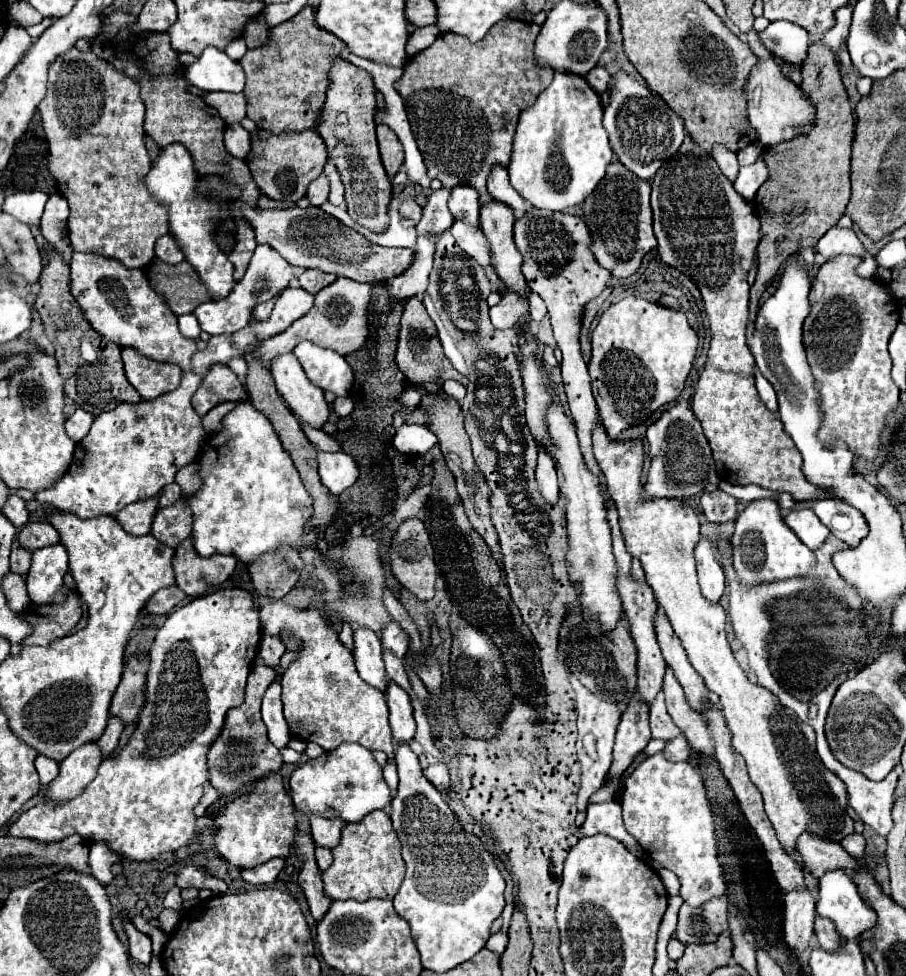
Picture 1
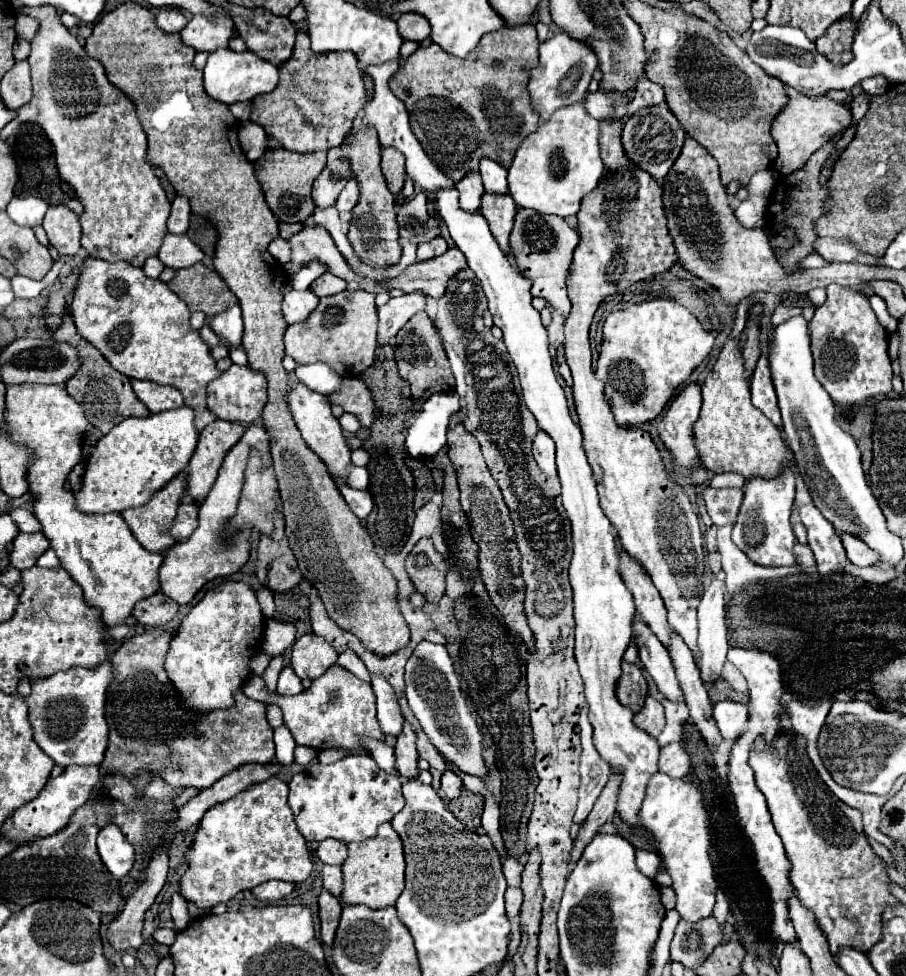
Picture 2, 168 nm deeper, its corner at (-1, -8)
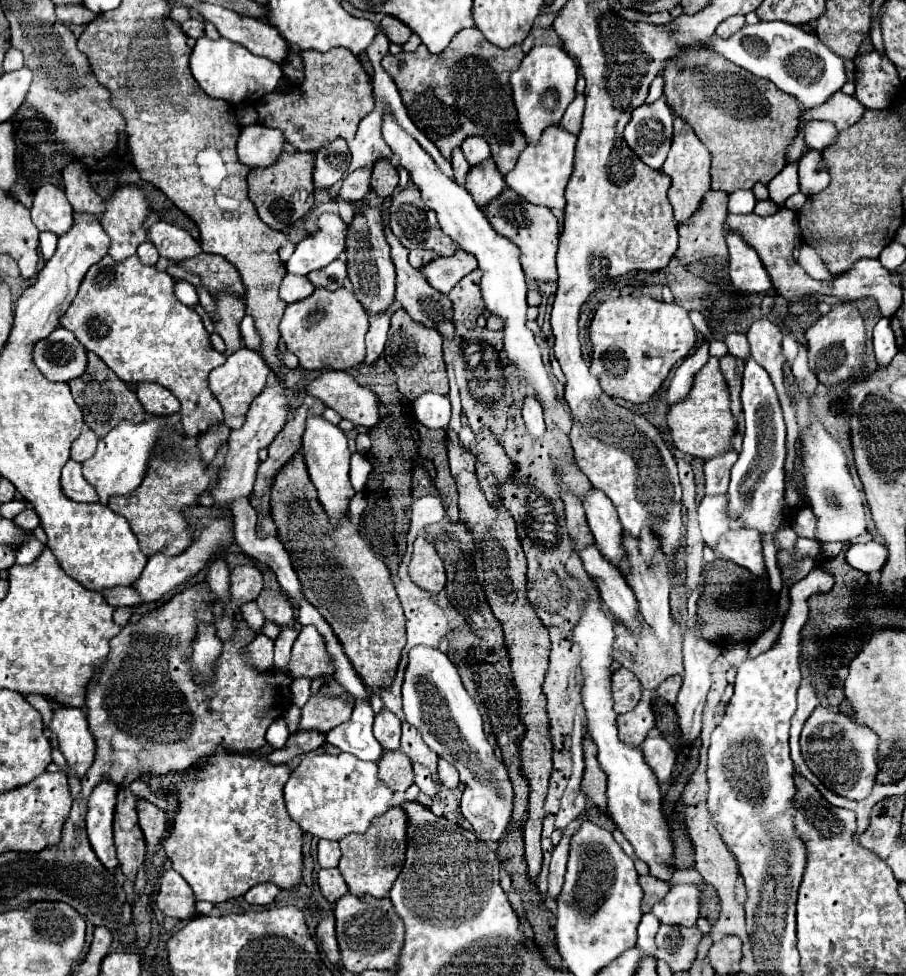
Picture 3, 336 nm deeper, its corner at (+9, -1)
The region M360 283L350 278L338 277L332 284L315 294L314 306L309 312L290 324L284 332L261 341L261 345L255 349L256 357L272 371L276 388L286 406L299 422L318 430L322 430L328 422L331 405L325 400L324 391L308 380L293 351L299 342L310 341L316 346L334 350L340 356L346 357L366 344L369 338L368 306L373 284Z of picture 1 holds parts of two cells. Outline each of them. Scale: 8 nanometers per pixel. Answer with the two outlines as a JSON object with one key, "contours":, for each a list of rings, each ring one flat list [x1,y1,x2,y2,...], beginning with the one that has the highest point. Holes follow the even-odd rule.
{"contours":[[[338,277,332,284,320,290,318,294,315,294,314,306,312,306,309,312,290,324,284,332,277,336,272,336,268,340,261,341,261,345,255,349,256,357,260,358,265,366,269,366,273,358,286,353,293,353,296,345,303,341,310,341,316,344,316,346,321,346,321,348,334,350,334,352,343,357,362,348,369,338,368,306,371,302,373,284,360,283,350,280,350,278]],[[294,353,276,356,268,367,269,370,272,371,272,377,274,377,275,385,280,396,284,399,290,411,294,413,294,416,298,418,299,422,322,430,324,424,329,420,328,416,330,416,331,405,325,400,324,391,314,386,314,384,308,380,306,373,304,373,303,368,300,367]]]}

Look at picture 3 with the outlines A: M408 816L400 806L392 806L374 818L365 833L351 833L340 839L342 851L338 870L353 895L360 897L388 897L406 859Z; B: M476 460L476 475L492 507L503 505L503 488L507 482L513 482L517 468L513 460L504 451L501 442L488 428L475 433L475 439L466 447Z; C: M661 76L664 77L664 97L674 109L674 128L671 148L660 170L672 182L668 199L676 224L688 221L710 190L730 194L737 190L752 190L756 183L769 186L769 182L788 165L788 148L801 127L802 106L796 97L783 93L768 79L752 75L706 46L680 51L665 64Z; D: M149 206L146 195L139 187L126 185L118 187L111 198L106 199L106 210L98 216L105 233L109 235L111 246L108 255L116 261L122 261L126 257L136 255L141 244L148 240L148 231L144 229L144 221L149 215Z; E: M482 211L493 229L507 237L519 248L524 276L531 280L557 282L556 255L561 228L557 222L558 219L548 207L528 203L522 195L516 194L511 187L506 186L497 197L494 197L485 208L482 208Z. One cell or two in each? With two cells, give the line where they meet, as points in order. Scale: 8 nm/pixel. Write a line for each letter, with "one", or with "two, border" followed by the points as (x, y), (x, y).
A: one
B: one
C: two, border (674, 116), (680, 116), (706, 146), (710, 158), (709, 174), (711, 189)
D: one
E: one

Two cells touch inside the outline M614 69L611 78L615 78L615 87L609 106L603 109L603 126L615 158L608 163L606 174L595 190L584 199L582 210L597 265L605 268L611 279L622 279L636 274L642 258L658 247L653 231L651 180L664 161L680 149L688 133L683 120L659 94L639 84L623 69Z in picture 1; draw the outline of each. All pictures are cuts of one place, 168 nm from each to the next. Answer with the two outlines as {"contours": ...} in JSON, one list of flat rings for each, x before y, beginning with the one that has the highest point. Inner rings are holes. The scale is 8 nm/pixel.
{"contours":[[[614,68,615,87,611,90,611,101,603,109,603,126,608,132,610,147,620,162,636,177,651,181,665,160,676,154,686,135,680,116,662,100,659,94,639,84,623,69]],[[615,157,608,163,604,178,584,199,583,219,592,237,590,250,597,265,605,268,611,279,628,278,636,274,642,258,658,247,653,231,651,191,651,181,636,177]]]}

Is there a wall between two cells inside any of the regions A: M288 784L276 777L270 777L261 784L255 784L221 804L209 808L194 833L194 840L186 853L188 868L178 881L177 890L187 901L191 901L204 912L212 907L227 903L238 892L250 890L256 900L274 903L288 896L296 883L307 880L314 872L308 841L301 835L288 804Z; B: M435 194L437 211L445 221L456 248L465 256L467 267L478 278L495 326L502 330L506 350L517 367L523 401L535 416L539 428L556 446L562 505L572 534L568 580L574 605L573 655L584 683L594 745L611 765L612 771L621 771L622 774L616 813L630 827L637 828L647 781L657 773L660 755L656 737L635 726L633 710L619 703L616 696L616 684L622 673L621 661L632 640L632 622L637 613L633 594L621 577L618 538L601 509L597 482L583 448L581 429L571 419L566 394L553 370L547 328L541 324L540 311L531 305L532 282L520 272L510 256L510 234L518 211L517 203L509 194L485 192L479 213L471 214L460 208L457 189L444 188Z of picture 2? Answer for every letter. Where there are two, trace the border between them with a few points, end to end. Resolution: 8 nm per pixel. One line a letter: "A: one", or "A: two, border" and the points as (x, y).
A: two, border (295, 883), (273, 878), (262, 881), (250, 890)
B: two, border (479, 213), (487, 222), (496, 244), (509, 256)

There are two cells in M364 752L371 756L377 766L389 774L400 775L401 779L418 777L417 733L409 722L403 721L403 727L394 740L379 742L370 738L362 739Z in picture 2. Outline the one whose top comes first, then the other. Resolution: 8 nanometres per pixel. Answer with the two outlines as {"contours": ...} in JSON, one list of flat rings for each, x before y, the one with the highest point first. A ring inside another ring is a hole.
{"contours":[[[403,721,403,727,399,735,393,740,395,751,395,769,397,769,398,775,401,779,411,779,418,777,420,773,418,769,417,755,417,733,409,722]],[[364,738,362,741,364,752,368,753,368,756,375,760,375,763,381,770,389,774,398,775,397,769,395,769,396,759,393,740,379,742,370,738]]]}

